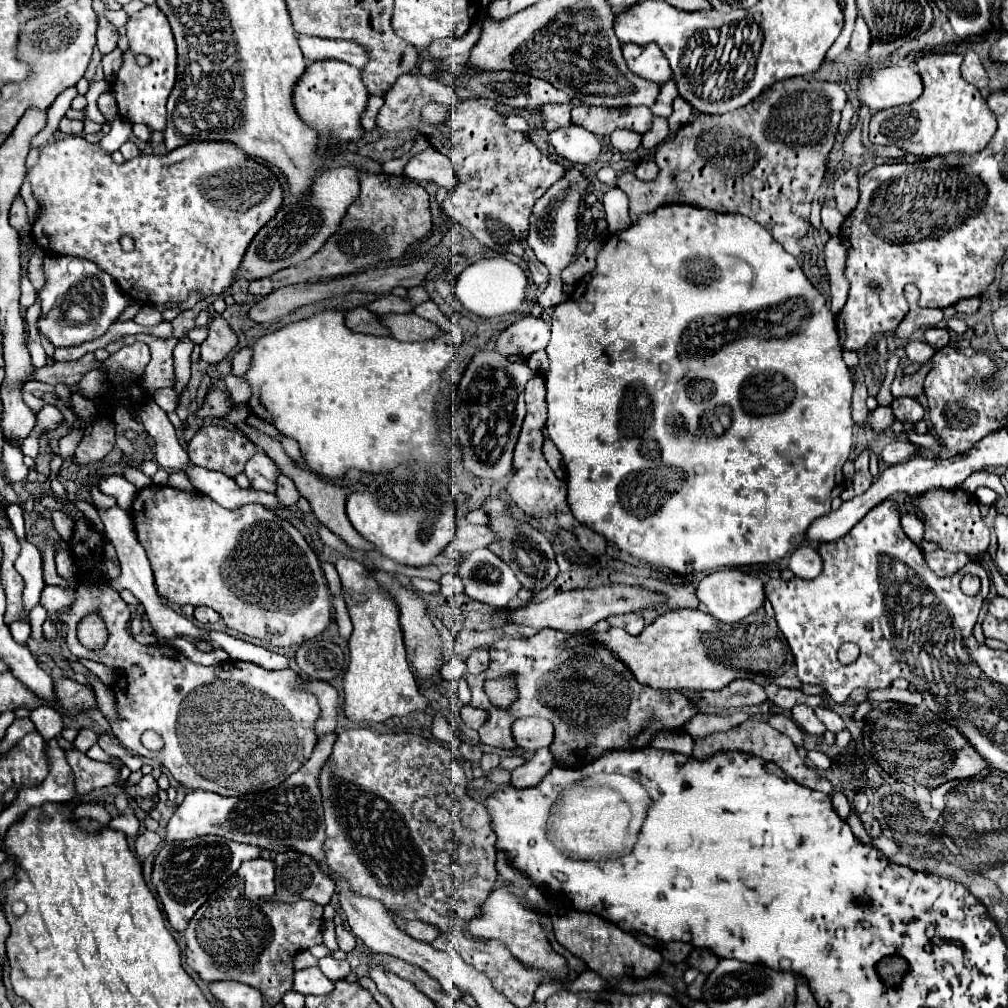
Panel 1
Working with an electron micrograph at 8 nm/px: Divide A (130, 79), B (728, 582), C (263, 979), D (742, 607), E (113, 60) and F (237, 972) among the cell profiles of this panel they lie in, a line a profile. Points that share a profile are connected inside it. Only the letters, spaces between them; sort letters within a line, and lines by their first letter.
A
B D
C F
E

